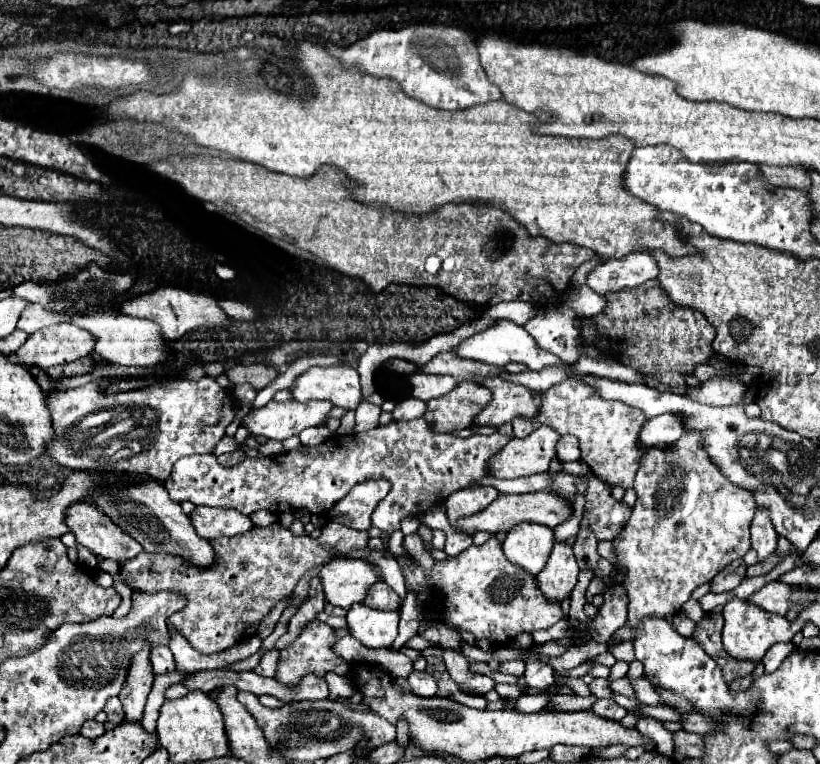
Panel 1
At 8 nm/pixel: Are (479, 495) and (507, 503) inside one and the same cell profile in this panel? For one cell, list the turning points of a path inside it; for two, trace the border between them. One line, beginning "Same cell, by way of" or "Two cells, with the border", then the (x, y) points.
Two cells, with the border (457, 531), (457, 525), (461, 519), (467, 519), (489, 508), (490, 504), (497, 500), (499, 494)

